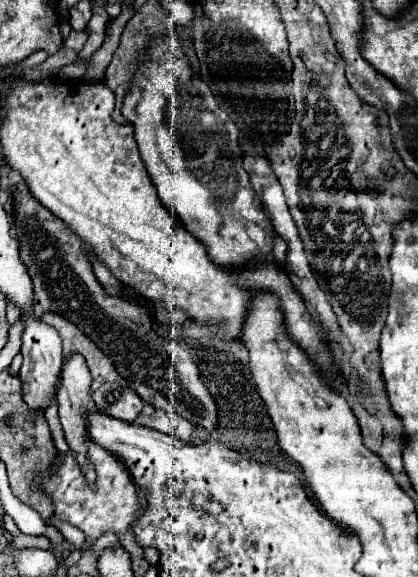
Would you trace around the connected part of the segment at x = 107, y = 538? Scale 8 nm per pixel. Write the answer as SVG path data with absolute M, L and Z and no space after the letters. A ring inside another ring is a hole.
M107 532L103 534L91 549L92 555L97 559L105 548L120 546L119 540L114 533Z

